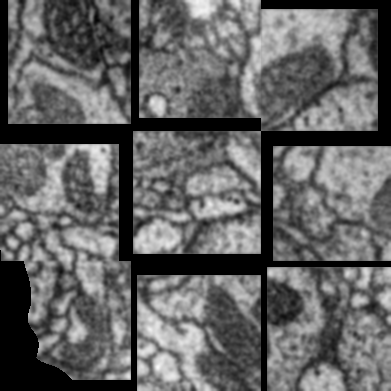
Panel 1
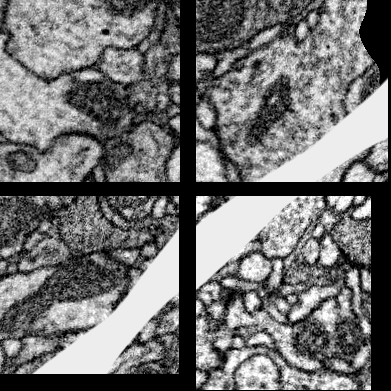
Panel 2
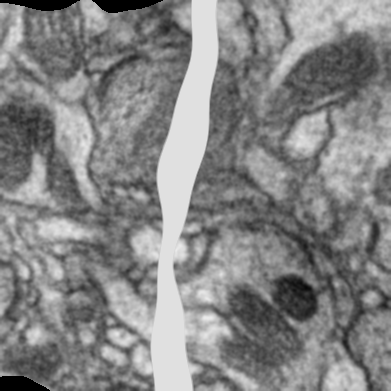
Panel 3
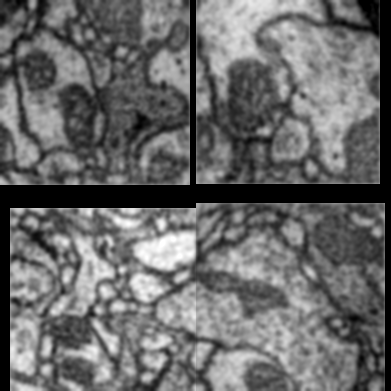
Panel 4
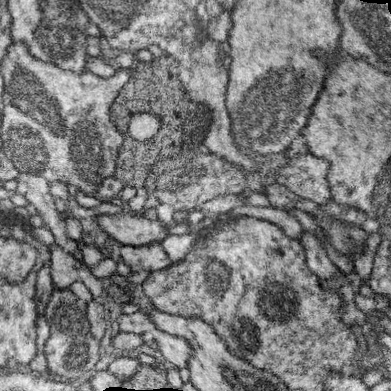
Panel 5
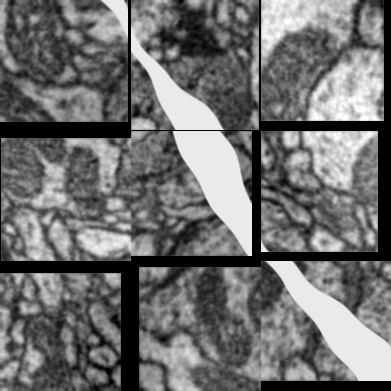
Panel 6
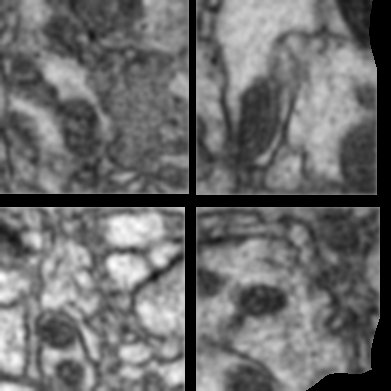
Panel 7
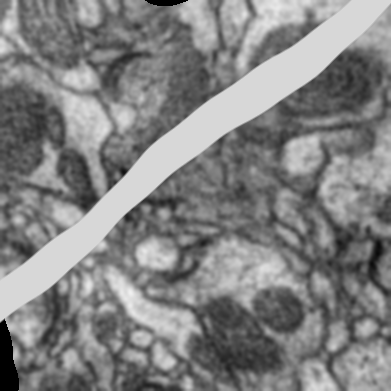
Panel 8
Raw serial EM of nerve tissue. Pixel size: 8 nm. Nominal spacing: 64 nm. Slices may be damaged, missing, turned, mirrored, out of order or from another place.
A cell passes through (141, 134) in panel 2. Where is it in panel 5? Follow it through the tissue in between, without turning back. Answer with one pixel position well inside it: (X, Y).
(202, 181)

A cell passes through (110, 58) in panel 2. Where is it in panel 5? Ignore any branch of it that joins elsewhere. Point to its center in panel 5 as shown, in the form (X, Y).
(304, 179)

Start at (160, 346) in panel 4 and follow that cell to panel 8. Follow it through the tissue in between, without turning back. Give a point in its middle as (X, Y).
(140, 340)

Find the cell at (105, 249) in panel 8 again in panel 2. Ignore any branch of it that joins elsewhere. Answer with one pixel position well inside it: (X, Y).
(201, 170)

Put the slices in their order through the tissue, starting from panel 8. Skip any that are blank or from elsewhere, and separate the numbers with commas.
8, 3, 1, 6, 5, 7, 4, 2

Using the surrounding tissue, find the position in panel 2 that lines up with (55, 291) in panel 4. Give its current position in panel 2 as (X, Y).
(269, 353)

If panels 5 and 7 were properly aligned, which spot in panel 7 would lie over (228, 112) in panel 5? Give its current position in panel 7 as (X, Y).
(227, 120)

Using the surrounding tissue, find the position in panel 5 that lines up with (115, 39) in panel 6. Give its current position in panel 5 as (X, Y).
(121, 42)

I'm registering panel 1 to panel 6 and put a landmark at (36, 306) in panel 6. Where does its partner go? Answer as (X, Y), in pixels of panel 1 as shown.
(79, 280)

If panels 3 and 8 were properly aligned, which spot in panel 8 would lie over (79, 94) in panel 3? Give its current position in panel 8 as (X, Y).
(87, 83)

